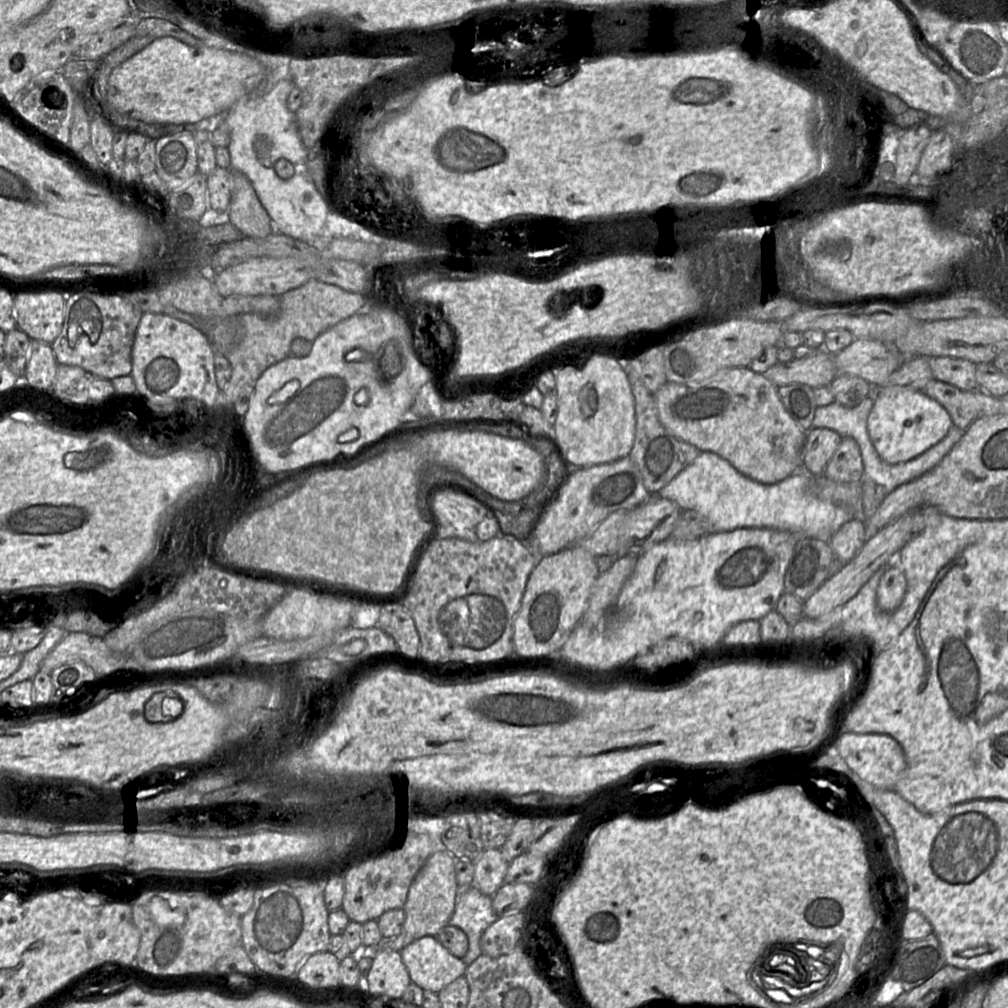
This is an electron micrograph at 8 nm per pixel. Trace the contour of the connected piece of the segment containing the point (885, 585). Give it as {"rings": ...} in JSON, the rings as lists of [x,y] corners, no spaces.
{"rings":[[[891,566],[880,578],[876,590],[876,605],[883,612],[893,612],[901,604],[907,590],[904,572],[898,566]]]}

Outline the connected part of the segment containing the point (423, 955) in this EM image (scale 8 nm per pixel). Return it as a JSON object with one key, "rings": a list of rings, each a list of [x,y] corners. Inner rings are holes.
{"rings":[[[422,937],[403,948],[400,955],[411,982],[436,994],[464,976],[467,969],[436,937]]]}

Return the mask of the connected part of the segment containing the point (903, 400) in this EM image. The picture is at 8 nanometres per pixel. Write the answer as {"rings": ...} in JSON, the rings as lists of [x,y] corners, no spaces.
{"rings":[[[903,386],[875,390],[867,431],[879,457],[889,464],[911,460],[943,439],[953,426],[948,411],[925,393]]]}

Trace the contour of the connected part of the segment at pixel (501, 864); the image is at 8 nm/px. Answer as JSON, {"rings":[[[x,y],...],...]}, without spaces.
{"rings":[[[499,849],[485,850],[478,859],[473,859],[474,877],[472,886],[482,894],[493,896],[503,885],[509,863]]]}

